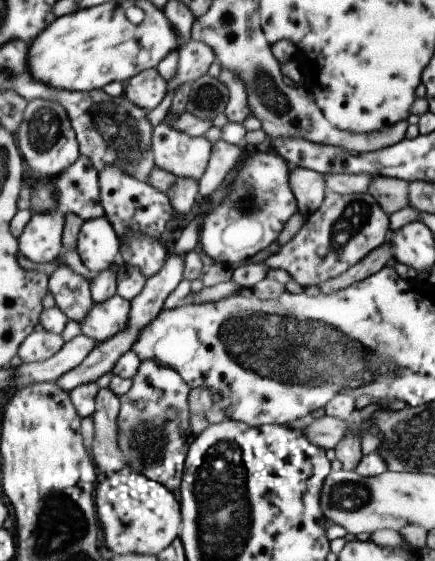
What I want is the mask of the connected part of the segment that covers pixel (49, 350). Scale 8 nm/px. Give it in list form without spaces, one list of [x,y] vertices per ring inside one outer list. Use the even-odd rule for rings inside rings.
[[[45,329],[39,332],[34,331],[22,344],[18,356],[24,363],[46,361],[57,354],[64,344],[64,338],[60,334]]]

